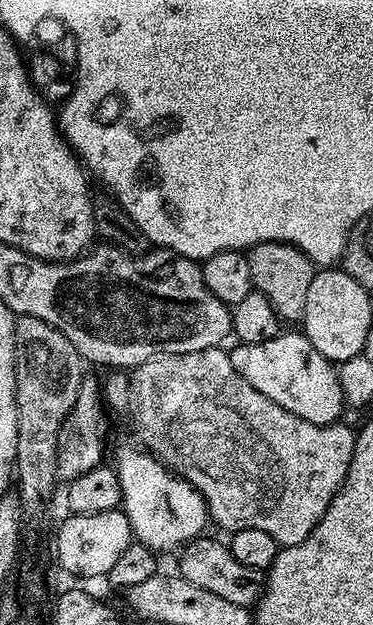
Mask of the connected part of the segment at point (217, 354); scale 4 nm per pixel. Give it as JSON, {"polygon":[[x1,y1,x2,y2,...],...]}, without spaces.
{"polygon":[[216,347,188,353,163,353,160,357,150,357,145,363,135,366,129,380,133,410,135,409,135,429,143,436,142,448,159,458,167,468,174,469,179,476,185,478,205,499,208,518,214,524,216,521,221,528,227,529,228,534,245,531,245,527,253,527,257,531,266,531,267,534,273,535,273,539,281,547,301,543,301,539,305,539,311,534,313,527,317,527,317,523,325,515,329,503,343,486,343,480,349,471,349,463,353,459,356,430,343,425,344,423,333,425,309,423,309,419,301,419,297,415,285,411,285,407,277,407,277,403,273,403,273,399,265,399,265,395,261,395,261,391,257,391,257,387,251,386,245,378,237,375,237,367,233,367,231,354,226,348]]}

